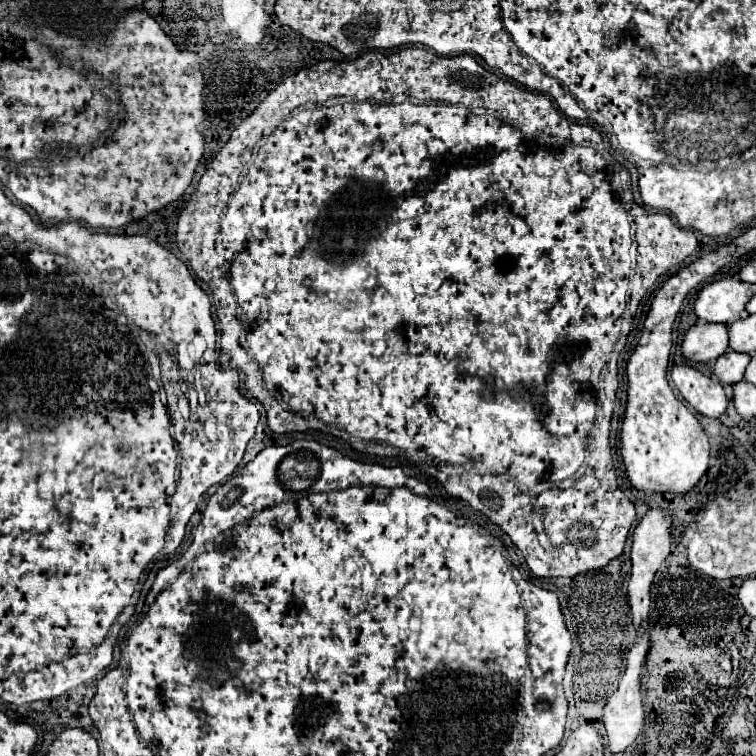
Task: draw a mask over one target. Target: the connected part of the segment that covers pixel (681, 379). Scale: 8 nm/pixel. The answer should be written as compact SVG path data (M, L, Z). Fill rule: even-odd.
M688 365L674 367L670 377L672 377L676 389L680 391L680 395L684 397L684 401L688 405L692 405L694 411L698 411L706 417L724 415L724 411L728 407L728 399L726 399L722 385L716 379L706 377Z

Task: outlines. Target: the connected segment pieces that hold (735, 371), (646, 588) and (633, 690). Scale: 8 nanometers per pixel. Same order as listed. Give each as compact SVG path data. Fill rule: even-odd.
M728 349L724 355L720 355L714 363L712 373L720 383L738 383L744 379L744 369L748 365L750 357L744 353L734 353Z
M650 509L642 521L636 525L634 535L632 535L632 551L630 551L630 561L632 561L632 575L628 581L628 601L630 601L630 609L632 609L632 617L634 617L634 625L638 627L638 631L642 631L640 621L648 619L648 607L650 607L650 587L652 587L652 579L654 573L660 569L660 565L664 563L664 559L670 555L670 547L672 547L672 537L670 537L670 529L672 529L672 519L666 513L666 509Z
M626 669L620 677L618 689L608 697L602 713L602 723L606 727L606 745L612 753L624 751L630 741L636 739L636 731L642 731L644 727L644 709L640 699L640 669Z

